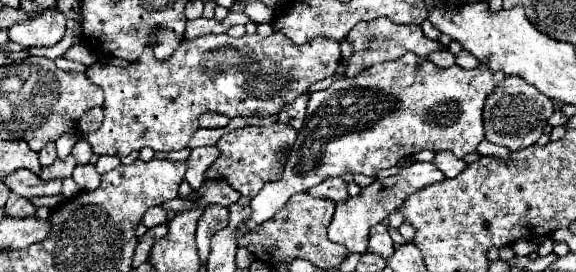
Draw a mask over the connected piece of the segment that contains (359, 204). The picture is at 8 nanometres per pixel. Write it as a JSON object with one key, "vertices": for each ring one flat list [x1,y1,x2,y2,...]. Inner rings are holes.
{"vertices":[[414,162,406,168,402,168,394,176,382,178,382,180,376,178,370,186,362,188,362,192,358,196,354,196,354,198,350,196,348,200,336,204,334,218,328,226,328,238,336,244,346,246,350,252,364,254,368,248,368,234,370,234,370,228,374,224,380,224,382,220,386,220,390,216,390,212,394,212,412,192,416,192,428,184,440,182,440,180,444,180,444,174,430,162]]}

